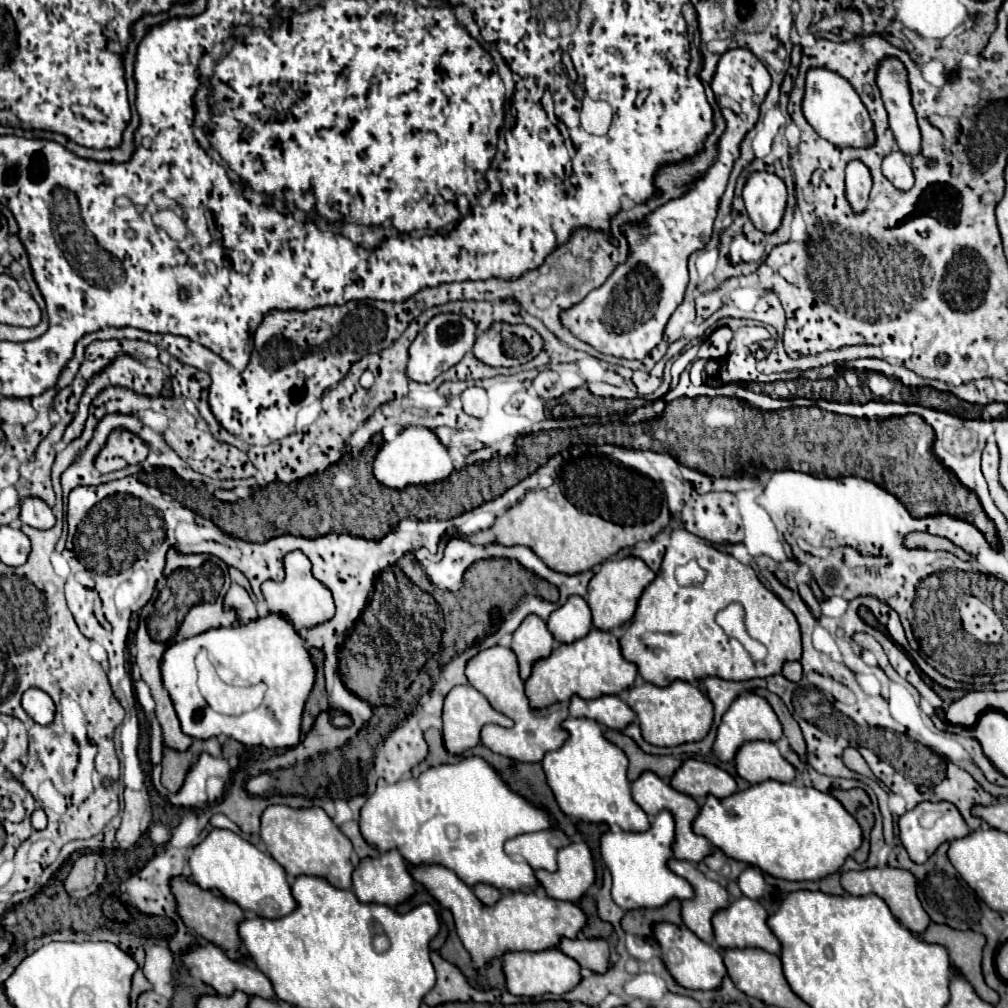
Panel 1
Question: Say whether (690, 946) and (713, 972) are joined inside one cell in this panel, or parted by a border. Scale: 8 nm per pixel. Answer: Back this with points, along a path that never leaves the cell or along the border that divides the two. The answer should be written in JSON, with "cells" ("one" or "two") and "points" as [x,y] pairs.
{"cells":"one","points":[[703,962]]}

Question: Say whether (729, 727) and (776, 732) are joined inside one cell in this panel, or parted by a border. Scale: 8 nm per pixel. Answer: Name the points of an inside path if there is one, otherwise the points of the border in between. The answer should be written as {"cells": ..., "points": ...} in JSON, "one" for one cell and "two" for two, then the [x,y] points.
{"cells":"one","points":[[747,712]]}

